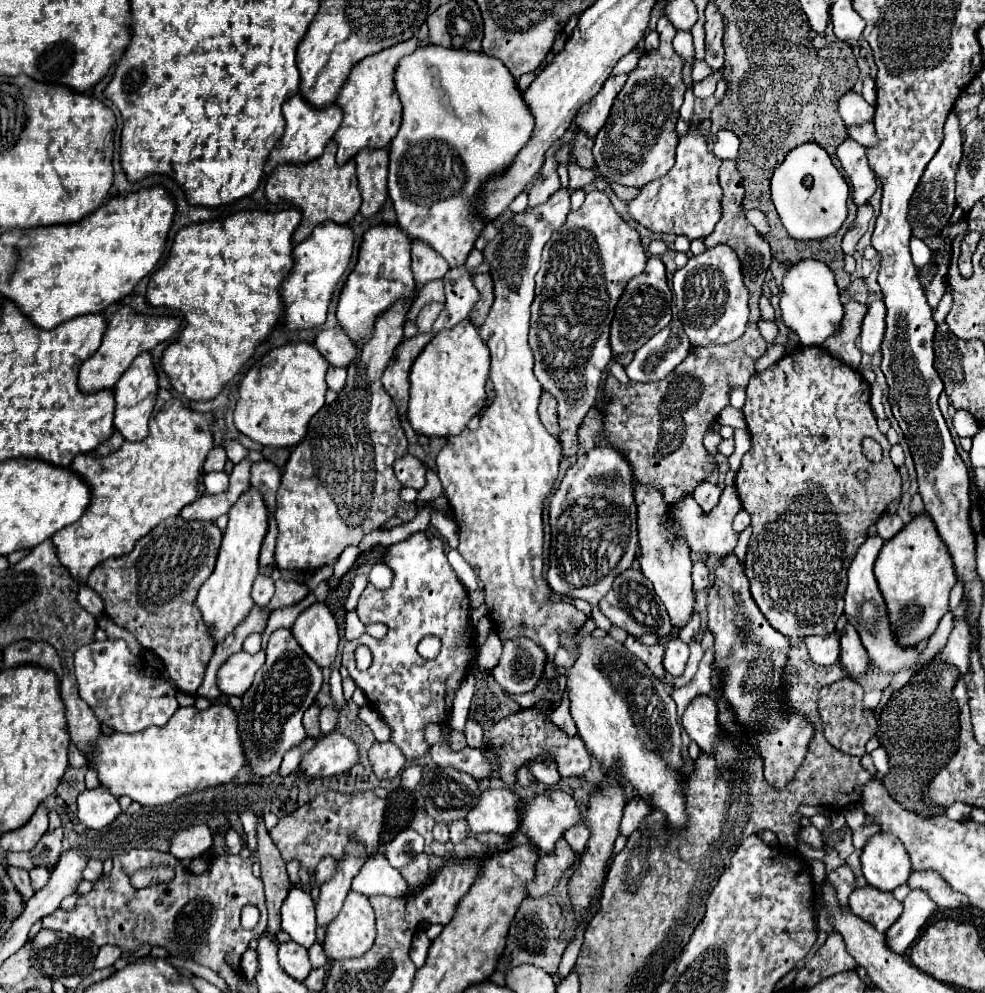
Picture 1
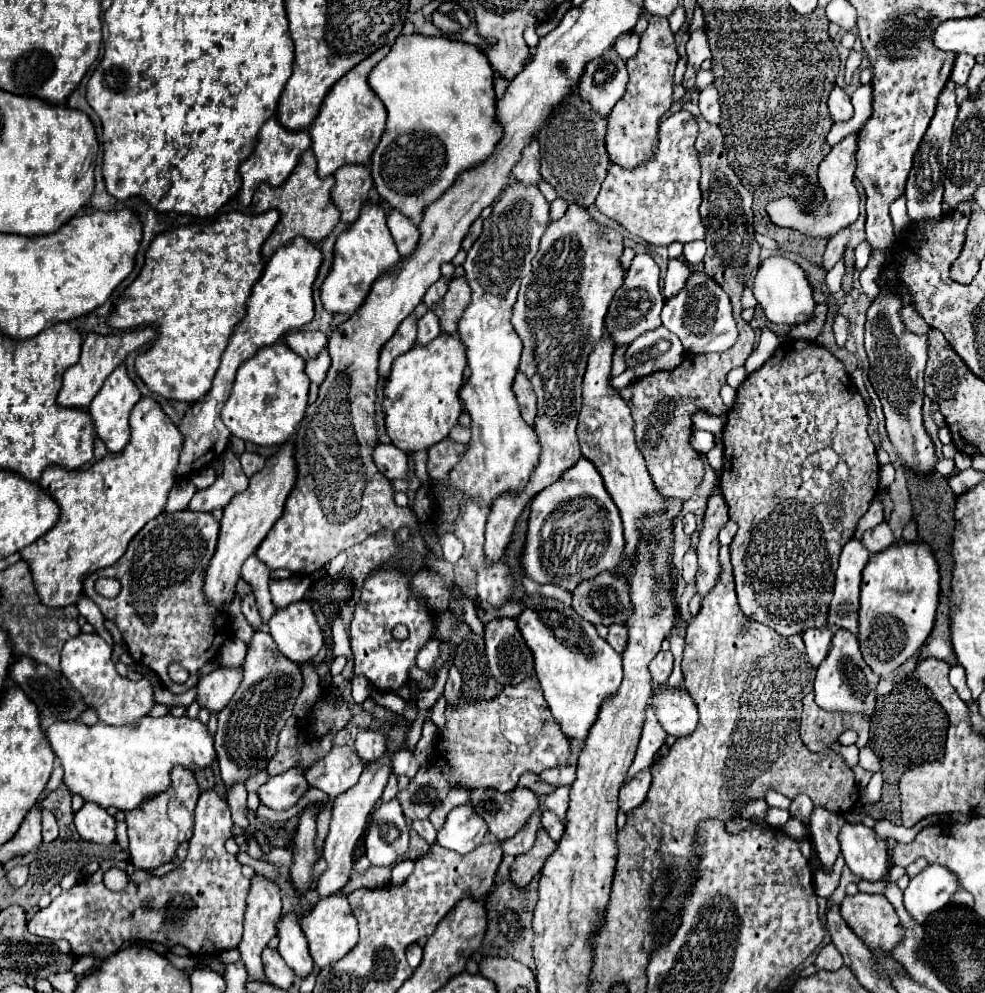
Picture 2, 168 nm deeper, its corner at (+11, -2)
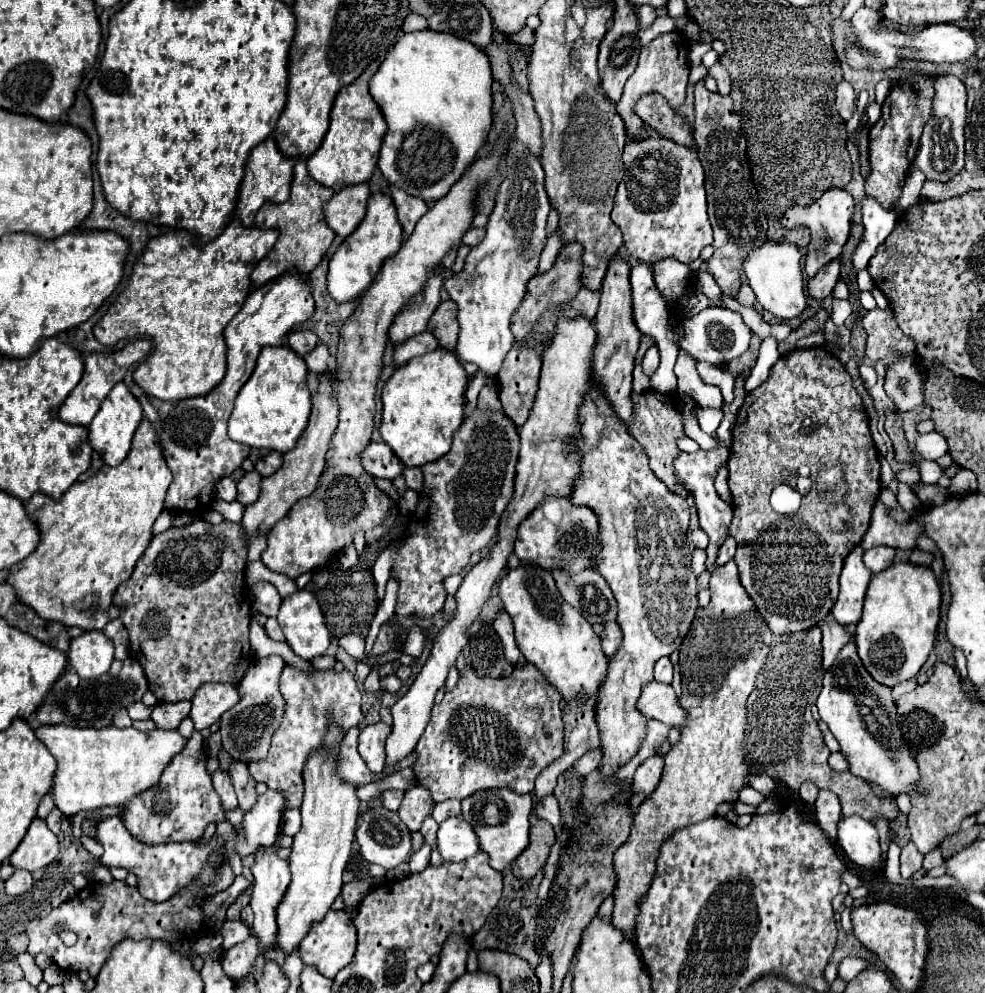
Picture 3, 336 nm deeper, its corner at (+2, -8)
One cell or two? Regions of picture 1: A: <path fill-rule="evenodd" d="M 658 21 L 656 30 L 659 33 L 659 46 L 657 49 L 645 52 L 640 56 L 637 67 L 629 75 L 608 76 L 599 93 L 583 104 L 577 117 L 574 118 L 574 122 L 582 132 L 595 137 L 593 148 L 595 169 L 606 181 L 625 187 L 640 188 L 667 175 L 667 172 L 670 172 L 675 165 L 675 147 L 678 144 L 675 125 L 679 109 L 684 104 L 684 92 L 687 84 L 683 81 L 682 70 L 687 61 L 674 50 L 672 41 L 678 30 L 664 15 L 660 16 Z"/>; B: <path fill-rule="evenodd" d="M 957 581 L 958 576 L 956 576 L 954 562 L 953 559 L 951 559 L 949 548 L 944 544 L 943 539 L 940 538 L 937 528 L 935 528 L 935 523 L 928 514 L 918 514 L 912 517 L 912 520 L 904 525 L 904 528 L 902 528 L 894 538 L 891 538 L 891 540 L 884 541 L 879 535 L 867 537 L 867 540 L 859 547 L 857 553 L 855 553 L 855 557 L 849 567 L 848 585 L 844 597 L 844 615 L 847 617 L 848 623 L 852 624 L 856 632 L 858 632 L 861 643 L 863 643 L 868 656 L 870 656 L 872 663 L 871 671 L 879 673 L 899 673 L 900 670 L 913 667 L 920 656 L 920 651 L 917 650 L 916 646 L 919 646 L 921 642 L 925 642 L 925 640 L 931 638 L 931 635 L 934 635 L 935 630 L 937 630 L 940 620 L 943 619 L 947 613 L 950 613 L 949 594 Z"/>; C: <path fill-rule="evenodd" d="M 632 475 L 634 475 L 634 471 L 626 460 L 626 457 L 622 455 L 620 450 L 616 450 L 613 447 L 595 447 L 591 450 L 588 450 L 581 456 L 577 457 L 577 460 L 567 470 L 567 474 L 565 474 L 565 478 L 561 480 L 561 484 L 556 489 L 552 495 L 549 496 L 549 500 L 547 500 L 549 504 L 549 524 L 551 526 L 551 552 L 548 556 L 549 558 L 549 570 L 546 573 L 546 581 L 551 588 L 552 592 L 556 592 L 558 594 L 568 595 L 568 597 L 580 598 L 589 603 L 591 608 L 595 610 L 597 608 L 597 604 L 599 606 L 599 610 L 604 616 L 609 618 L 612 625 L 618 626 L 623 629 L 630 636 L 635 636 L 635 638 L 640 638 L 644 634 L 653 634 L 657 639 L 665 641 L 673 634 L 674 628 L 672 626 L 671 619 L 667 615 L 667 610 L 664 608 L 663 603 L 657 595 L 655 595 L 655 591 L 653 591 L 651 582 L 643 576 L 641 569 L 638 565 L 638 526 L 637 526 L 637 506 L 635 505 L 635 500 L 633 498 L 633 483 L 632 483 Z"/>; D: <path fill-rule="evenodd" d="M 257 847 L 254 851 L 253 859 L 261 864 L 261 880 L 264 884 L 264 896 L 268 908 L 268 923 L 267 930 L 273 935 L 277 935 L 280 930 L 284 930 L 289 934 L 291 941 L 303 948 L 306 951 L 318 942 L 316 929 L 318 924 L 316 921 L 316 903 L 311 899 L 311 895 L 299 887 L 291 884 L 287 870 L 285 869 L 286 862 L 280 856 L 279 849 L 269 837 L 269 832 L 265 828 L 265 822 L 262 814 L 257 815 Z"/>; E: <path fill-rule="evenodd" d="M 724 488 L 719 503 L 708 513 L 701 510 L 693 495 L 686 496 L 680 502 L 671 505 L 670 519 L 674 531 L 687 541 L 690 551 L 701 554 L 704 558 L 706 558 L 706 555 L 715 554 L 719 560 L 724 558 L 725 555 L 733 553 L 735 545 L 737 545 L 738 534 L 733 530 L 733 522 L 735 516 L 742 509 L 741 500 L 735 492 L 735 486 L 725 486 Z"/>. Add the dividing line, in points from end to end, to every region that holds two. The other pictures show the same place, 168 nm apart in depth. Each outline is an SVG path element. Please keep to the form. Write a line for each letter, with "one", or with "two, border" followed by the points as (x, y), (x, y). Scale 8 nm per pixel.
A: two, border (628, 75), (613, 101), (606, 121), (595, 136)
B: two, border (884, 541), (876, 555), (873, 574), (894, 638), (903, 647), (915, 647)
C: two, border (636, 561), (614, 579), (598, 604)
D: two, border (293, 886), (287, 892), (279, 909), (281, 929)
E: one

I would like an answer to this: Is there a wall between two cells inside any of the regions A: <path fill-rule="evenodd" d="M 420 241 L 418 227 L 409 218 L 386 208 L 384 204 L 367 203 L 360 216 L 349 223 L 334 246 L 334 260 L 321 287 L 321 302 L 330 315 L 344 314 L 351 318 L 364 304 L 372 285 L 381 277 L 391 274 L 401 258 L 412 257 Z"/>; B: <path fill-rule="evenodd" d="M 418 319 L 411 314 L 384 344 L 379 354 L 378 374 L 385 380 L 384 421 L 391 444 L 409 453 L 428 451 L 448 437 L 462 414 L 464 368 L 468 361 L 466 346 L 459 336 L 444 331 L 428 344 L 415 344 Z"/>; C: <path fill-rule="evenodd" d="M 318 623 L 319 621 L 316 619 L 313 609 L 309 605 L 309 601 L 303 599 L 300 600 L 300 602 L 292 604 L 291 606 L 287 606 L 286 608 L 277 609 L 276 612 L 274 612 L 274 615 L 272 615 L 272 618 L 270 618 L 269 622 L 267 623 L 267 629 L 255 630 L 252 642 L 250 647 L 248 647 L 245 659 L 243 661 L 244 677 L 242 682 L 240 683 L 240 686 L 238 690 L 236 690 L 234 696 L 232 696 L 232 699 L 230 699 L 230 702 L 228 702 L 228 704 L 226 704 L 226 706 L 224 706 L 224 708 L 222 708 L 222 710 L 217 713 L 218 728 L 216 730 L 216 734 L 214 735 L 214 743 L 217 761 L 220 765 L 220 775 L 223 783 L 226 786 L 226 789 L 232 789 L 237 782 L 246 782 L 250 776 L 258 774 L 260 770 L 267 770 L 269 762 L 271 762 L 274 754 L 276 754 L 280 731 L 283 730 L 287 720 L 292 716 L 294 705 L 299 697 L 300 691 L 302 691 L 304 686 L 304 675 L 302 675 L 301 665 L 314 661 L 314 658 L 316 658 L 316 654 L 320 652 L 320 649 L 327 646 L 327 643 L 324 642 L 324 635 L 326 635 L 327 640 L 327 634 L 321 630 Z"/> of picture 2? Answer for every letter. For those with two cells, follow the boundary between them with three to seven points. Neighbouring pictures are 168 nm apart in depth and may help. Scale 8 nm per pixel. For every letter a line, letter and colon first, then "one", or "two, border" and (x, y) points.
A: two, border (388, 210), (386, 213), (387, 228), (401, 257)
B: two, border (415, 344), (401, 353), (392, 362), (385, 381)
C: two, border (267, 628), (276, 648), (285, 657), (300, 665)

